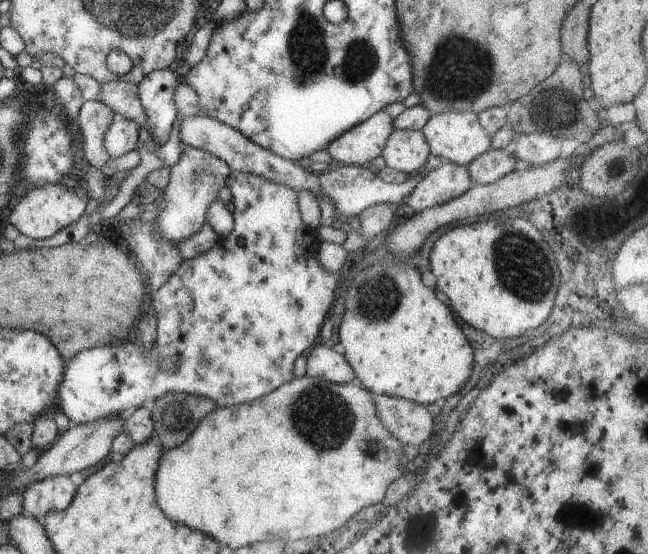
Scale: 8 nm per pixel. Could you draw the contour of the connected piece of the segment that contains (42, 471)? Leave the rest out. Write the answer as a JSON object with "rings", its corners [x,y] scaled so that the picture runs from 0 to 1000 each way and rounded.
{"rings":[[[179,749],[147,758],[145,762],[114,767],[111,773],[105,773],[102,780],[91,782],[88,794],[77,809],[71,809],[66,816],[62,814],[56,836],[48,845],[31,839],[11,861],[19,863],[22,881],[40,881],[71,861],[111,857],[120,850],[148,841],[151,836],[160,836],[171,819],[176,789],[191,780],[191,764],[191,751]]]}

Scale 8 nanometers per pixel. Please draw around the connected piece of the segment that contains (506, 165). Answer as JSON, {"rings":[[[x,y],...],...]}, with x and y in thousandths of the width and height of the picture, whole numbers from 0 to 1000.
{"rings":[[[758,267],[736,282],[719,301],[727,325],[741,334],[752,334],[785,310],[799,307],[804,296],[790,276]]]}

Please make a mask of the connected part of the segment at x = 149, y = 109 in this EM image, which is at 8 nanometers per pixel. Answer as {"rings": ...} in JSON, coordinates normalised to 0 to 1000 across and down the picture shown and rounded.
{"rings":[[[270,121],[235,128],[210,153],[216,184],[224,199],[230,226],[238,233],[235,242],[245,256],[245,267],[259,253],[265,224],[276,208],[270,186],[270,162],[275,153],[275,134],[270,130]]]}

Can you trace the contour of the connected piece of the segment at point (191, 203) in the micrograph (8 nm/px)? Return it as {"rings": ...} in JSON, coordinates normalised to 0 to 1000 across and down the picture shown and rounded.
{"rings":[[[289,264],[276,292],[264,301],[259,336],[248,348],[256,350],[256,372],[236,401],[242,404],[245,424],[253,433],[275,440],[302,422],[316,401],[318,377],[336,361],[340,339],[350,336],[356,303],[349,291],[333,285],[318,273]]]}

